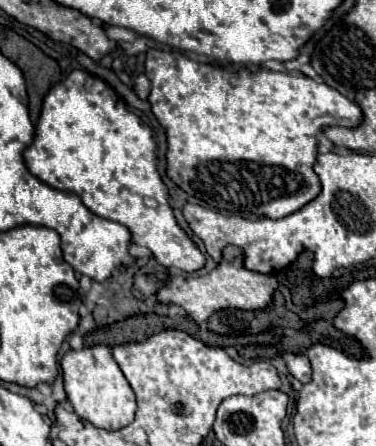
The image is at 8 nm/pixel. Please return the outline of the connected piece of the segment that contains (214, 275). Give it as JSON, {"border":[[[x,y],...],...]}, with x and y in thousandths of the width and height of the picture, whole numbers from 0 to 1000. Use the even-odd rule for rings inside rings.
{"border":[[[606,549],[596,558],[596,576],[580,590],[569,608],[537,621],[447,621],[452,643],[431,643],[420,652],[420,675],[426,679],[463,679],[489,688],[505,711],[527,724],[543,729],[564,702],[585,693],[707,693],[723,679],[729,652],[739,643],[739,626],[729,617],[697,617],[681,608],[665,608],[649,599],[649,563],[638,554]]]}

